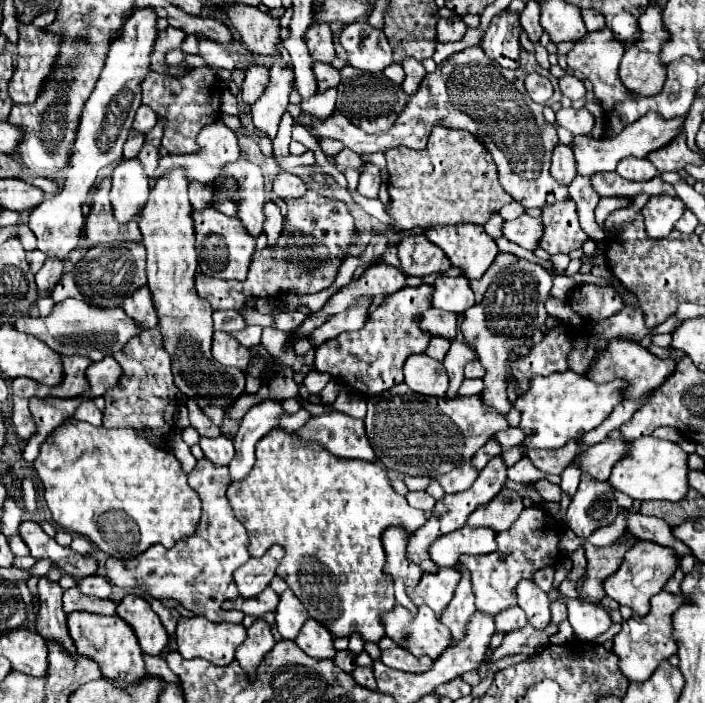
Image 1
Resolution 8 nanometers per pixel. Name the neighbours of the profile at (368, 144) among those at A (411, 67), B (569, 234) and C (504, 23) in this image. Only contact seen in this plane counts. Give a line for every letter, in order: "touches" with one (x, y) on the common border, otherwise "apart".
A: touches (419, 84)
B: touches (554, 202)
C: touches (510, 68)

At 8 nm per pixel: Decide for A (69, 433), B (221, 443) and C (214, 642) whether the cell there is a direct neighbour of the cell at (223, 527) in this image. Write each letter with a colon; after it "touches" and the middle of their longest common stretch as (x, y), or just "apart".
A: touches (178, 540)
B: touches (213, 463)
C: touches (215, 621)

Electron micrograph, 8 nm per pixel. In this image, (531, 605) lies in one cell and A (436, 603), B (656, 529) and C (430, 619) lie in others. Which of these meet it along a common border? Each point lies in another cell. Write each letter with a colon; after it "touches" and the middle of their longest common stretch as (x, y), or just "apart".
A: apart
B: apart
C: apart

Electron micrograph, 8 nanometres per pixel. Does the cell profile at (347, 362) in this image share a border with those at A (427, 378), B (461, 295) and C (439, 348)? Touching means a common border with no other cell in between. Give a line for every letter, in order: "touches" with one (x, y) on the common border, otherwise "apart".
A: touches (406, 360)
B: touches (431, 296)
C: touches (427, 345)

